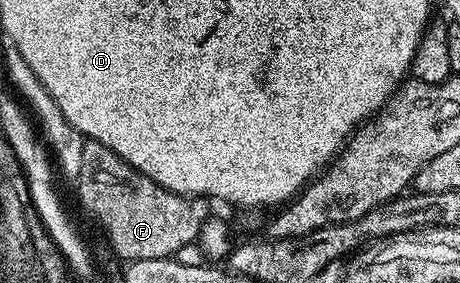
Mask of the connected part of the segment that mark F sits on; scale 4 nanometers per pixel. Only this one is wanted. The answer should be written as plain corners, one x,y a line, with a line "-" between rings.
96,141
83,142
77,184
80,203
99,220
112,251
123,263
174,258
186,245
194,246
198,242
201,227
209,217
203,206
206,204
192,203
180,193
161,187

